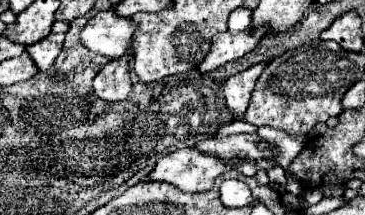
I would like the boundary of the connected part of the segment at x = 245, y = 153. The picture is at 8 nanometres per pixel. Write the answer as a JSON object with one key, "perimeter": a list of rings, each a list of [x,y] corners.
{"perimeter":[[[237,134],[237,136],[227,136],[227,138],[207,138],[195,144],[195,150],[203,154],[213,154],[217,158],[271,158],[277,154],[277,150],[257,150],[255,142],[261,138],[257,134]]]}

